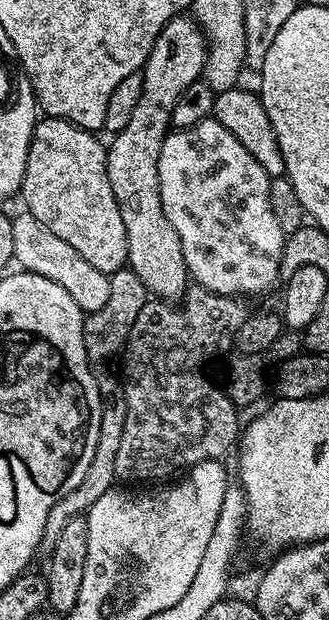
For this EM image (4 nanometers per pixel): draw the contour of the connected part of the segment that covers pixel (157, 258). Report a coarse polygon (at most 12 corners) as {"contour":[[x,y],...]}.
{"contour":[[190,16],[156,36],[132,120],[109,139],[108,180],[147,295],[191,276],[160,204],[176,100],[203,77]]}

